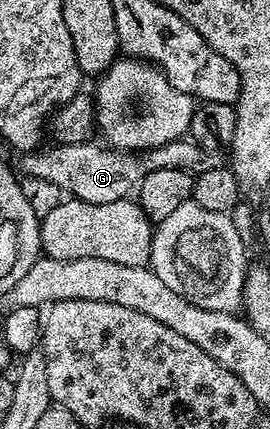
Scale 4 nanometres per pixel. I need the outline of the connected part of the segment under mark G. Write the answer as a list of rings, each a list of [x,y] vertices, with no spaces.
[[[188,137],[167,143],[165,147],[158,147],[155,151],[137,155],[121,153],[104,145],[99,147],[96,141],[51,146],[25,154],[23,174],[50,181],[58,185],[61,192],[67,193],[73,199],[90,201],[90,205],[106,205],[106,201],[129,198],[154,169],[182,169],[195,177],[206,173],[206,169],[222,167],[226,163],[224,151],[207,151]]]

